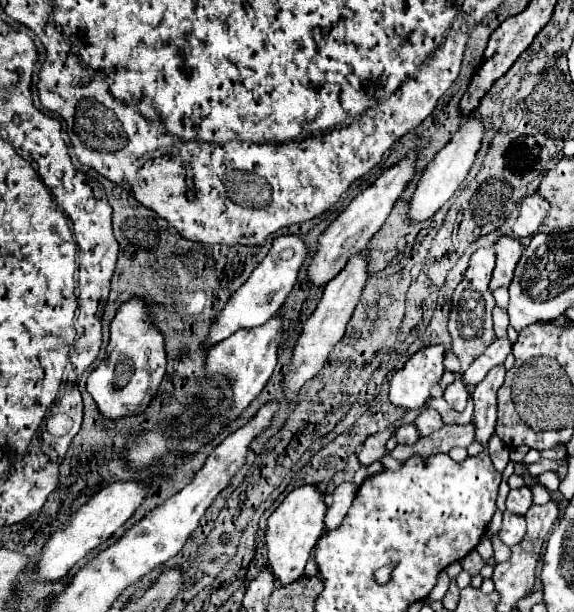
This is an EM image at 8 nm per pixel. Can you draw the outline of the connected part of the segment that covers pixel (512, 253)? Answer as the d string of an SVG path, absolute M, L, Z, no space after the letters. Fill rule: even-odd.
M500 237L494 243L494 251L496 251L496 267L492 273L490 289L510 285L510 275L514 275L514 267L522 255L522 245L512 237Z

